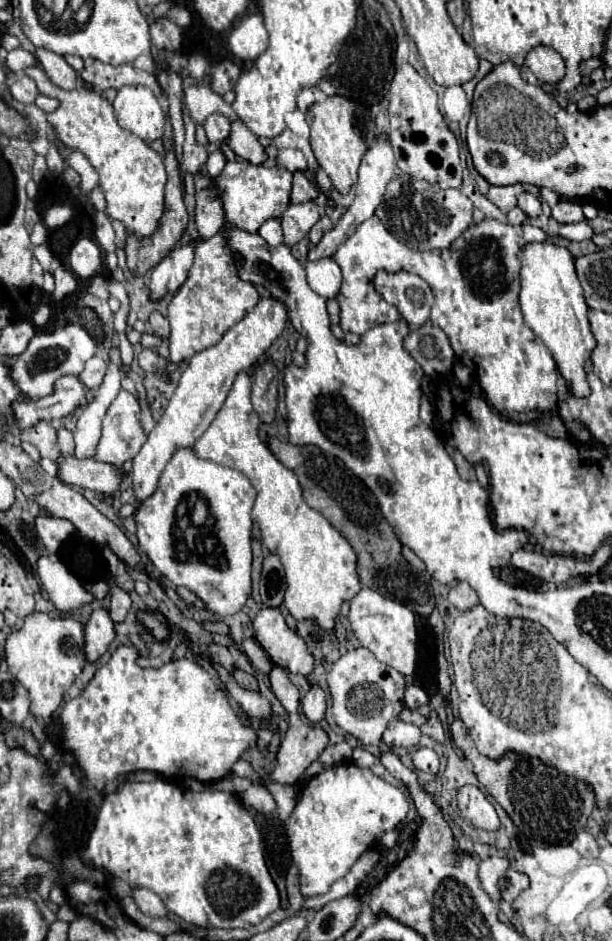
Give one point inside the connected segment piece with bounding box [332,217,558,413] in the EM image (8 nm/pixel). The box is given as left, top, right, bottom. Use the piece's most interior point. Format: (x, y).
(476, 282)

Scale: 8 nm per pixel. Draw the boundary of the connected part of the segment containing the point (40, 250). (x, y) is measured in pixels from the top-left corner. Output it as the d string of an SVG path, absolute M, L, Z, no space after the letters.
M42 245L42 247L36 247L34 249L34 257L38 259L38 263L44 267L44 271L48 271L48 273L52 273L52 253L50 253L50 249L46 247L46 245Z

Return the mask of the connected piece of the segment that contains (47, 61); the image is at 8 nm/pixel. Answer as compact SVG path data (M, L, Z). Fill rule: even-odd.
M36 49L36 57L54 85L68 91L78 87L78 73L64 61L62 55L52 53L48 49Z

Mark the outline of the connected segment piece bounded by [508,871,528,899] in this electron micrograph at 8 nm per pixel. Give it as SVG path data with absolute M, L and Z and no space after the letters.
M510 871L508 881L514 885L514 899L518 897L518 893L520 893L522 889L528 887L528 877L526 877L526 875L520 875L520 873L516 873L516 871Z

